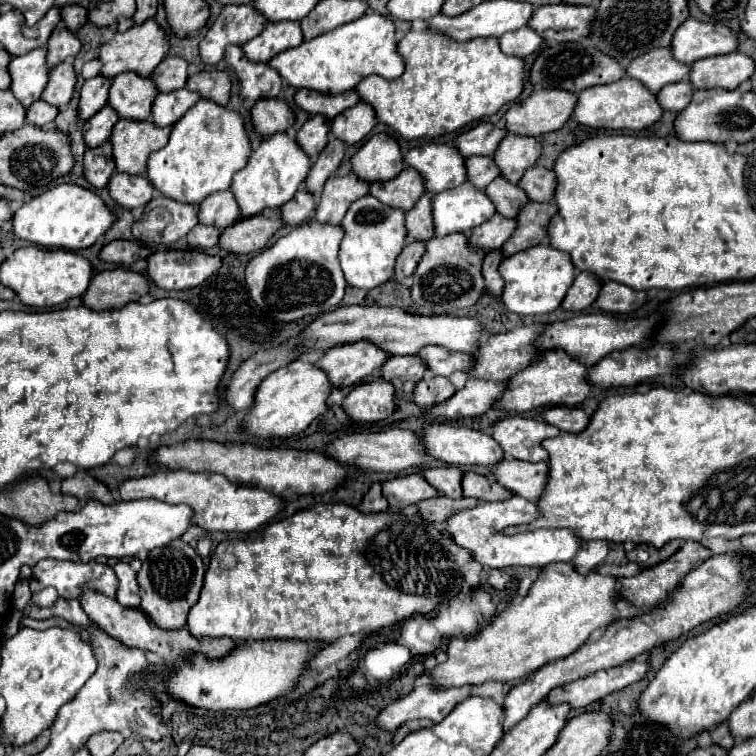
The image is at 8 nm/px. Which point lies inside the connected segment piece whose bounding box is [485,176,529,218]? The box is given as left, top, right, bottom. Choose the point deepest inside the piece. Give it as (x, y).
(508, 199)

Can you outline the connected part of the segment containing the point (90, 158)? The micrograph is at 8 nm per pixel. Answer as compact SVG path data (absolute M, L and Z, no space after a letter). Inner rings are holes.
M109 142L89 148L83 156L83 176L93 188L105 188L113 174L113 156L109 156Z

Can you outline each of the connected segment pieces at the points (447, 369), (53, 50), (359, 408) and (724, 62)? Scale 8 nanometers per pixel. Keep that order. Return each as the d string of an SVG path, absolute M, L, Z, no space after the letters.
M425 346L417 352L417 356L421 360L425 360L427 370L431 374L439 374L439 376L449 376L455 370L467 372L471 366L471 356L463 354L463 352L451 352L447 348L441 346Z
M61 22L53 30L49 42L47 42L47 66L53 68L65 58L73 58L81 48L81 42L75 38L73 32L69 32Z
M381 378L361 382L345 396L343 410L355 422L377 422L389 418L395 408L393 392L395 388Z
M731 52L725 56L697 60L691 66L689 80L695 90L701 88L735 90L743 80L749 80L753 72L755 72L755 64L749 56L741 52Z

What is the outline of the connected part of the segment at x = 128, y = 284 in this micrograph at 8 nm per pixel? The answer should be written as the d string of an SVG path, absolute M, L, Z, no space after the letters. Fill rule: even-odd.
M119 268L103 270L91 278L85 296L81 296L81 304L91 310L111 310L135 302L147 292L149 282L145 276Z

